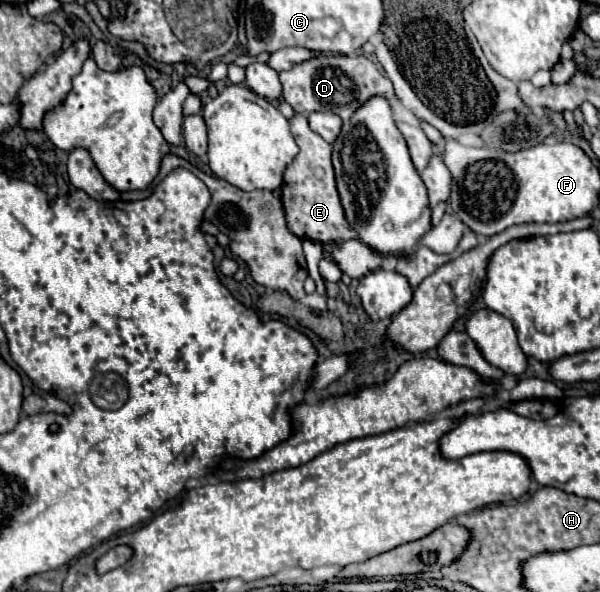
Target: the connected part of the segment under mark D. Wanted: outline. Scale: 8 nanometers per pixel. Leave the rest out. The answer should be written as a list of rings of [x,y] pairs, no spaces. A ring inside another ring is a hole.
[[[321,54],[313,62],[301,62],[293,70],[279,72],[283,86],[283,100],[291,104],[295,112],[333,112],[343,120],[349,120],[353,112],[373,96],[383,96],[389,102],[395,102],[395,90],[389,78],[381,76],[377,66],[365,56],[335,56]]]

